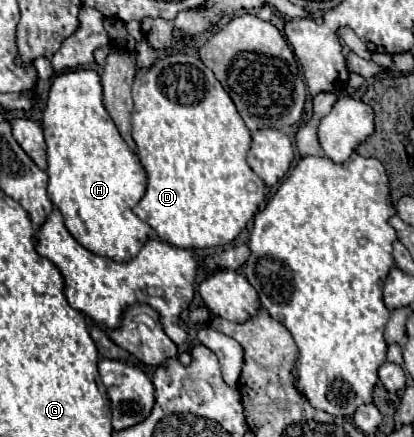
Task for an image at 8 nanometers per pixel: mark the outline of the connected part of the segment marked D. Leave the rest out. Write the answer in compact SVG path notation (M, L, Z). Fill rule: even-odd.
M162 55L148 71L134 79L132 97L132 137L138 145L140 163L148 175L146 195L132 211L146 221L162 241L180 249L210 249L236 241L264 201L264 183L246 163L250 131L238 115L230 95L220 81L216 81L212 69L208 69L198 55Z

